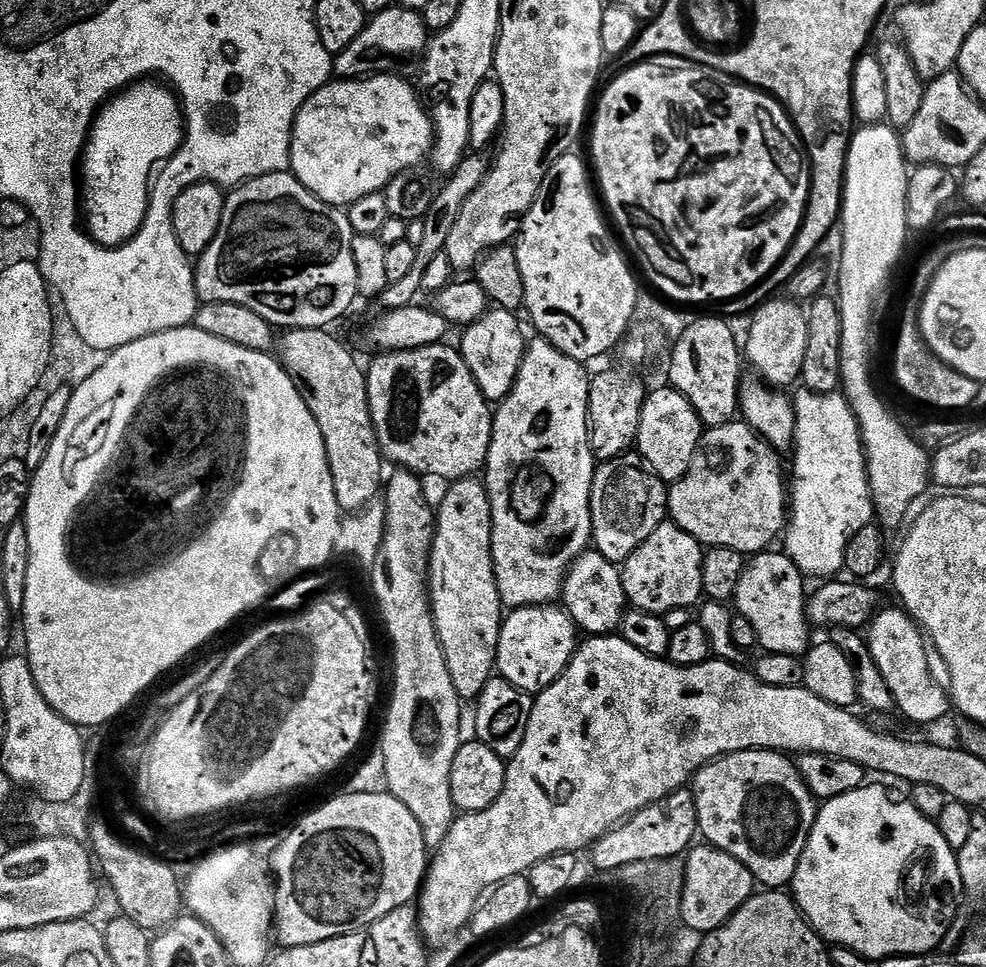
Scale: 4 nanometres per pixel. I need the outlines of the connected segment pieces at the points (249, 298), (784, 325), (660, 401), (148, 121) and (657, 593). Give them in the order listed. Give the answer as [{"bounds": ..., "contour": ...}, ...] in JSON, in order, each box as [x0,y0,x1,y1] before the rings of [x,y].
[{"bounds":[195,171,360,330],"contour":[[[291,171],[271,172],[265,176],[260,176],[257,180],[249,180],[233,187],[227,193],[224,209],[222,210],[222,226],[218,226],[218,234],[214,234],[214,242],[210,242],[210,246],[206,246],[204,253],[195,261],[197,301],[205,304],[234,302],[234,306],[246,306],[246,310],[254,310],[254,314],[259,314],[261,318],[266,318],[266,322],[276,330],[291,330],[293,328],[327,329],[332,326],[328,324],[342,319],[351,310],[352,303],[358,300],[360,296],[358,282],[356,281],[354,254],[352,253],[353,235],[347,211],[322,202],[297,176],[293,176]]]},{"bounds":[746,298,807,390],"contour":[[[773,298],[761,304],[755,312],[751,313],[752,325],[748,328],[748,348],[746,344],[746,360],[752,363],[753,373],[758,374],[759,379],[776,390],[787,389],[787,384],[795,385],[801,379],[800,368],[807,350],[807,322],[805,309],[791,304],[788,300]]]},{"bounds":[635,386,702,482],"contour":[[[663,386],[647,393],[644,397],[642,414],[638,422],[638,434],[635,447],[644,463],[652,469],[658,479],[665,482],[680,480],[700,445],[702,425],[694,406],[686,402],[686,398],[677,388]]]},{"bounds":[72,80,180,245],"contour":[[[158,80],[124,82],[100,98],[76,150],[72,160],[72,184],[74,208],[80,208],[80,214],[84,216],[80,216],[80,220],[84,220],[82,226],[90,230],[90,238],[97,245],[118,242],[136,228],[140,218],[146,218],[146,208],[152,206],[162,174],[180,156],[180,106],[178,102],[172,102],[168,90],[164,90]]]},{"bounds":[622,522,705,614],"contour":[[[665,522],[630,554],[630,558],[622,565],[622,575],[624,578],[624,589],[628,595],[628,602],[632,608],[641,608],[643,612],[654,612],[663,614],[675,608],[691,609],[692,604],[699,605],[704,596],[702,586],[702,566],[704,565],[705,549],[697,542],[693,536],[686,534],[678,525]]]}]

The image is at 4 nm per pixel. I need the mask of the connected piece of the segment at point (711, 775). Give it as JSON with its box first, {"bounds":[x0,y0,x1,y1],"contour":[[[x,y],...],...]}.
{"bounds":[694,750,818,889],"contour":[[[779,750],[733,752],[704,765],[694,777],[695,784],[699,835],[744,863],[765,889],[791,885],[818,811],[795,763]]]}

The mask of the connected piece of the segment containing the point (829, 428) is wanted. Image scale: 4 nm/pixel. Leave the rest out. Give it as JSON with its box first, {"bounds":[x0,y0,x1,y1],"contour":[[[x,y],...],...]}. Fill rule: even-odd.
{"bounds":[782,386,874,578],"contour":[[[803,386],[797,387],[796,390],[796,396],[791,397],[796,419],[796,457],[792,460],[792,468],[790,464],[790,519],[782,536],[785,544],[783,547],[805,577],[836,578],[844,572],[846,546],[850,546],[850,538],[854,538],[858,530],[862,530],[874,520],[872,491],[868,485],[868,459],[864,456],[860,423],[857,422],[843,391],[816,393]]]}

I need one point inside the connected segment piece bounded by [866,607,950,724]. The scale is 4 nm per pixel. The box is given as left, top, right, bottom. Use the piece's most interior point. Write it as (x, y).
(895, 639)

